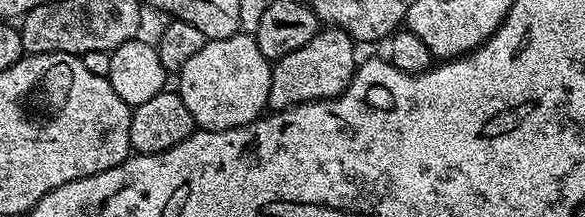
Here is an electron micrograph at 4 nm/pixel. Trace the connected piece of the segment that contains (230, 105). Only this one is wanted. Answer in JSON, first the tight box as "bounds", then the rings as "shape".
{"bounds":[176,32,271,130],"shape":[[[239,32],[227,38],[215,38],[207,40],[204,48],[184,64],[182,70],[177,71],[178,86],[176,92],[184,100],[188,112],[192,112],[192,120],[195,127],[200,130],[231,130],[247,126],[262,117],[267,109],[268,88],[270,87],[271,59],[260,52],[256,40],[249,34]]]}

